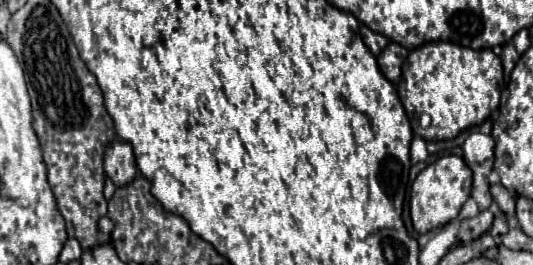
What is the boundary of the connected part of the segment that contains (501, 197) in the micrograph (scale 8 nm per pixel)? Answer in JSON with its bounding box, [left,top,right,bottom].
[490,184,516,214]

